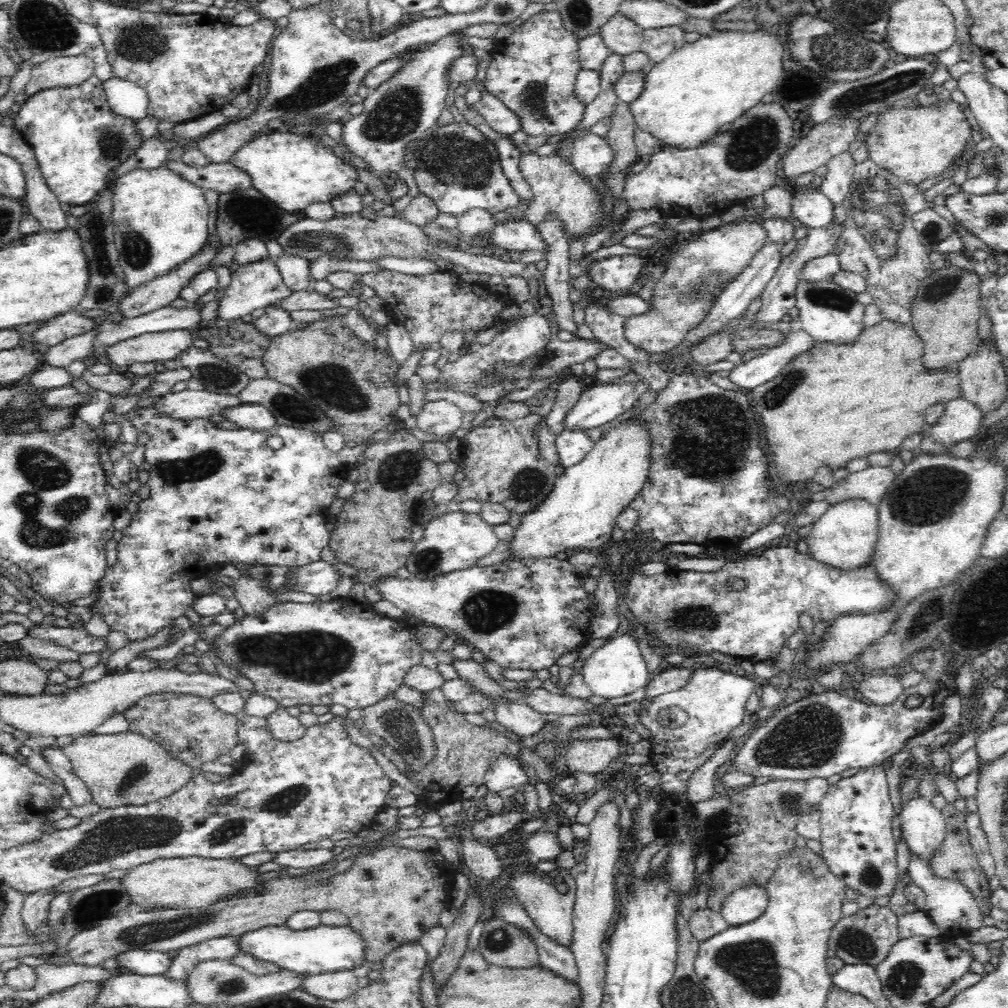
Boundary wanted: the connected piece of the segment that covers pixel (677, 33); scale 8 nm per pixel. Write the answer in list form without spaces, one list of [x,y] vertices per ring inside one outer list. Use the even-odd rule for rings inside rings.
[[[678,25],[644,29],[641,50],[655,63],[664,60],[668,54],[684,44],[684,32]]]

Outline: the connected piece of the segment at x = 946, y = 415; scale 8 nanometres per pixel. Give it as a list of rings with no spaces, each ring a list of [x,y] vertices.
[[[960,397],[949,400],[945,402],[940,420],[927,428],[926,435],[941,444],[968,440],[978,432],[984,413],[984,409],[972,399]]]

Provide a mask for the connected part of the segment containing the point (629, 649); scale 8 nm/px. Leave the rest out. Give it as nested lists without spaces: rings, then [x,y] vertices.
[[[628,631],[611,638],[584,659],[581,674],[594,695],[612,699],[626,696],[638,689],[646,689],[651,681],[652,672],[648,670],[636,635],[637,633]]]

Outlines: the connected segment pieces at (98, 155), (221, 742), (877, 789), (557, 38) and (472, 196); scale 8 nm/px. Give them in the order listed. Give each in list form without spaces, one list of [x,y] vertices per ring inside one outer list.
[[[92,76],[87,82],[72,89],[46,90],[29,98],[20,109],[15,109],[14,122],[18,131],[35,152],[46,183],[60,202],[70,206],[88,205],[104,188],[104,178],[113,168],[121,165],[142,142],[136,135],[136,122],[114,117],[102,83]]]
[[[183,693],[148,694],[125,708],[123,715],[128,720],[128,731],[160,744],[163,753],[171,760],[181,762],[192,770],[230,754],[239,744],[237,717],[220,710],[212,699]]]
[[[872,766],[856,775],[841,778],[828,787],[821,798],[820,826],[822,856],[830,872],[839,876],[844,884],[866,896],[892,898],[898,884],[898,850],[896,836],[892,828],[892,803],[888,795],[884,768]]]
[[[542,10],[538,14],[530,16],[522,24],[517,28],[514,28],[512,32],[504,39],[496,40],[495,50],[492,51],[492,61],[488,64],[488,71],[486,71],[486,75],[482,77],[482,81],[486,86],[486,91],[493,96],[496,96],[499,100],[502,100],[507,108],[514,110],[522,120],[523,131],[526,132],[529,136],[538,136],[538,135],[546,135],[547,137],[552,135],[560,135],[560,134],[570,134],[579,128],[580,124],[584,123],[585,117],[587,116],[587,104],[583,102],[579,98],[579,94],[577,94],[576,82],[579,78],[580,71],[583,70],[582,63],[580,63],[580,55],[579,55],[579,38],[578,35],[574,34],[568,27],[566,27],[566,23],[564,23],[564,17],[562,17],[562,13],[560,11],[545,11]]]
[[[466,120],[434,124],[408,146],[418,190],[436,202],[439,213],[459,218],[472,208],[484,208],[493,215],[514,210],[521,202],[520,194],[504,174],[495,142]]]

